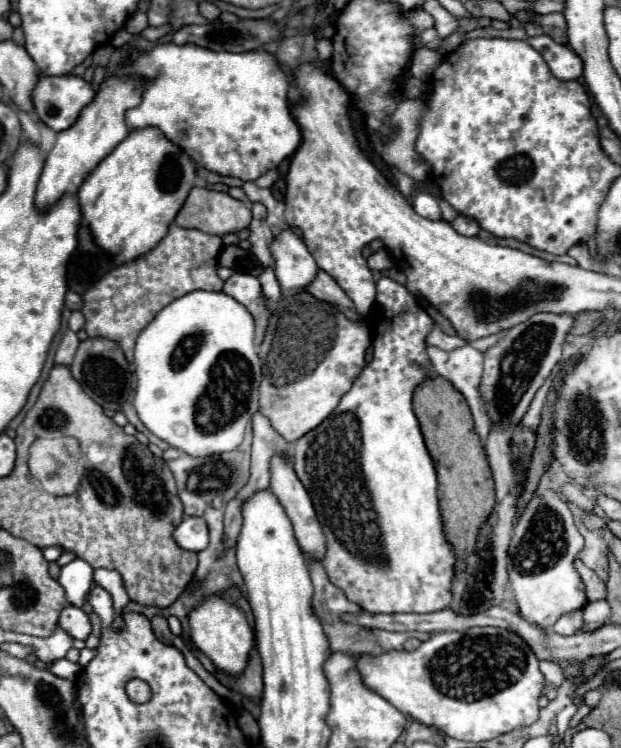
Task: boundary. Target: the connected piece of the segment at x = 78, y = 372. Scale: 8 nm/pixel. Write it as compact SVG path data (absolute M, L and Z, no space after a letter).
M96 337L96 339L82 341L76 351L76 357L70 365L70 371L72 371L74 379L82 385L86 395L92 397L104 409L118 411L130 395L130 377L132 377L130 365L128 365L122 349L118 347L118 343L114 343L110 339Z

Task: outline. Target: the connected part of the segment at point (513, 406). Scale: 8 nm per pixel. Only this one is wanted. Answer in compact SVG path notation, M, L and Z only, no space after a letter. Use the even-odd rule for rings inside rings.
M536 313L528 321L508 329L506 335L496 345L484 351L484 375L480 391L484 395L486 409L492 421L502 425L506 421L508 425L518 423L524 417L534 393L540 389L540 385L548 379L554 365L560 361L562 343L570 333L572 325L574 325L572 315ZM506 397L508 397L508 413L506 413Z

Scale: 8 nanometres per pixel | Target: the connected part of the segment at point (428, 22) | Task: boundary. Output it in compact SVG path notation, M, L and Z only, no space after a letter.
M416 9L414 13L410 13L410 23L414 25L414 29L416 29L418 35L420 35L424 29L434 27L434 19L432 19L432 15L428 15L424 9Z

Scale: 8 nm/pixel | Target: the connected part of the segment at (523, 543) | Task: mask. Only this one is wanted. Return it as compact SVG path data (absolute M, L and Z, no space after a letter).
M546 489L544 493L534 493L534 497L528 501L520 517L516 519L514 525L514 537L510 543L508 551L508 575L510 575L510 597L518 605L520 615L528 621L534 623L540 629L552 627L564 613L582 609L588 599L586 599L586 587L576 571L574 563L580 559L580 553L584 549L584 539L574 523L572 511L566 501L562 501L552 489Z

